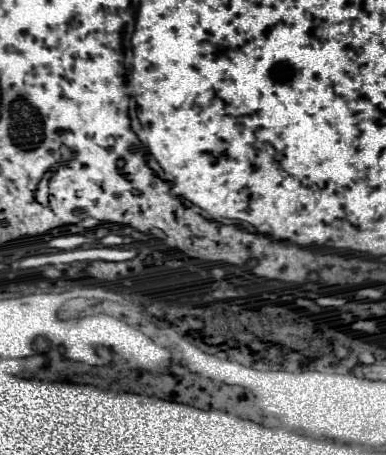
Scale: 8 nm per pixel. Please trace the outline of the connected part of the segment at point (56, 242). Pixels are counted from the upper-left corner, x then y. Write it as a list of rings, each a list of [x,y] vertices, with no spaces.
[[[61,235],[61,237],[55,237],[47,243],[47,247],[51,249],[57,249],[57,251],[69,251],[69,249],[77,249],[81,245],[85,245],[87,239],[83,235]]]

